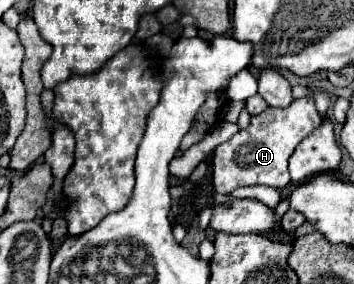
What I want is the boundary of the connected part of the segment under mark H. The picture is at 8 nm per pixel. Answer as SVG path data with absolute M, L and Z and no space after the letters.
M310 96L294 100L288 108L266 108L264 112L252 116L248 128L234 134L230 140L222 142L214 150L212 160L212 176L214 176L214 190L220 194L230 194L240 186L274 186L284 188L290 184L288 172L288 158L292 150L316 128L324 122L324 116L316 110L314 100Z

